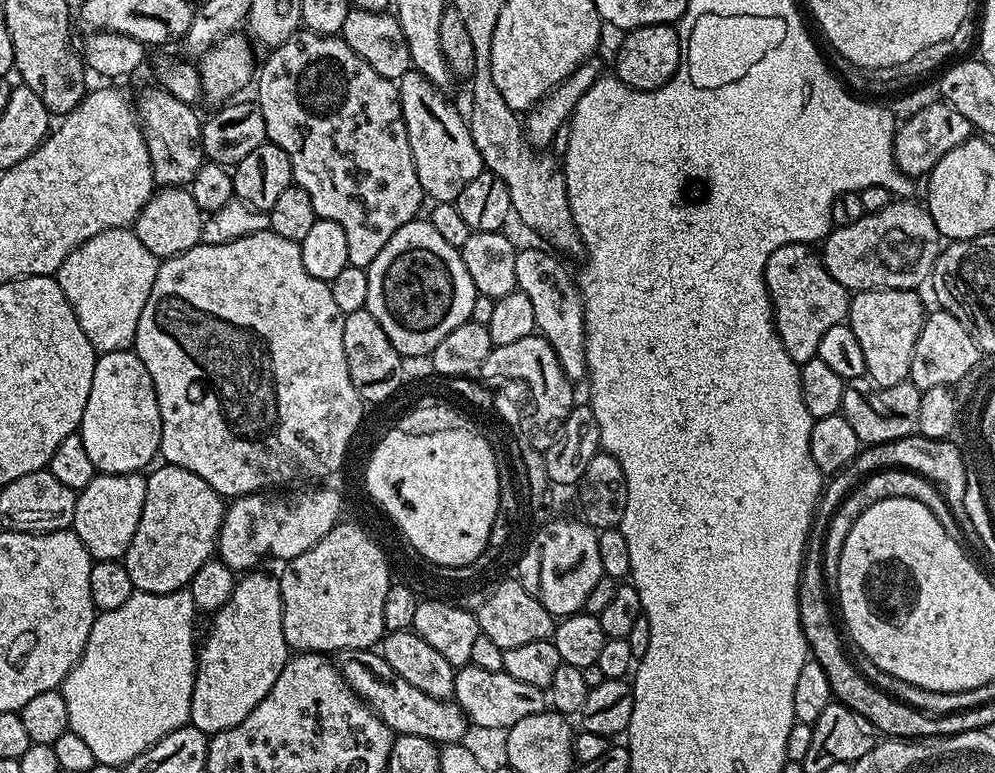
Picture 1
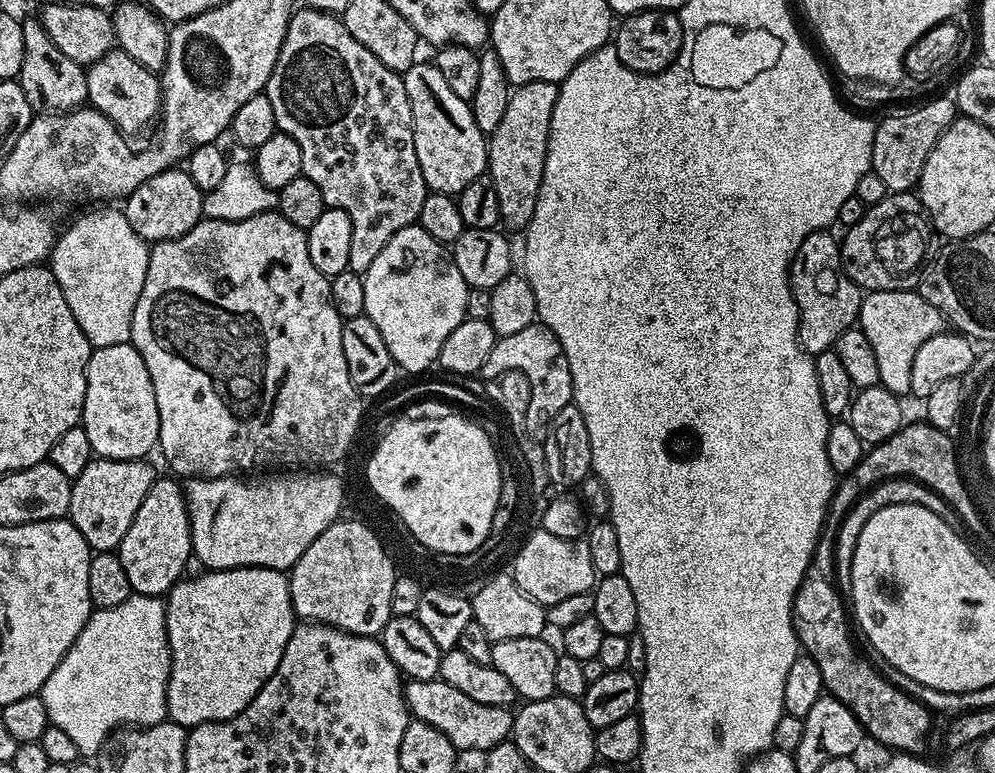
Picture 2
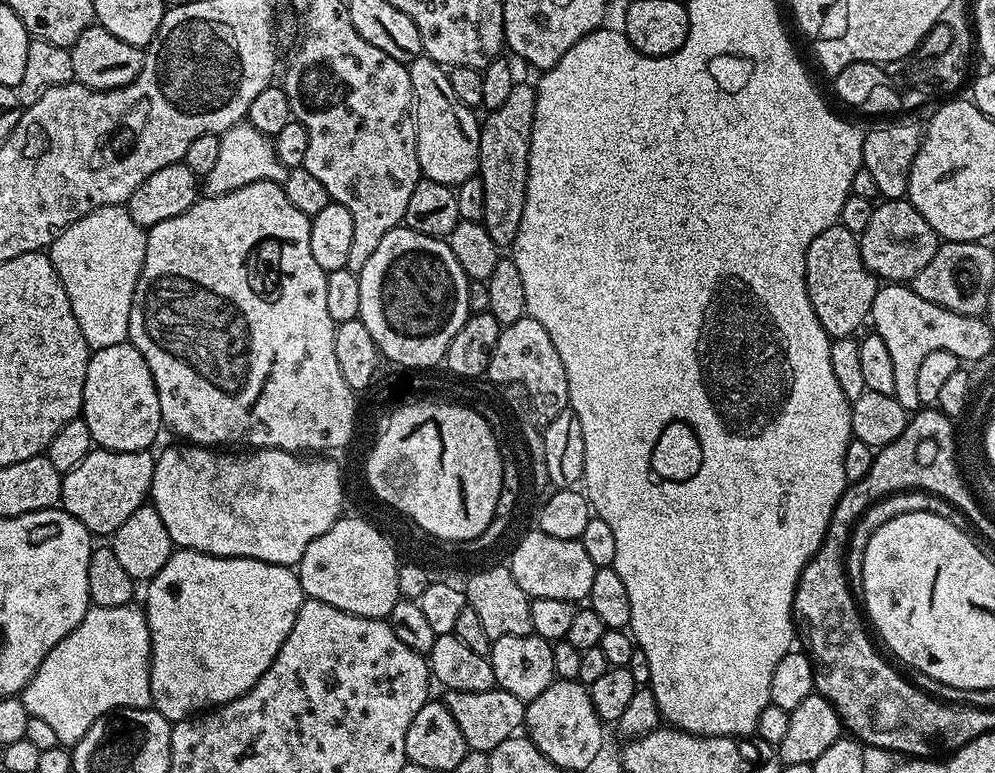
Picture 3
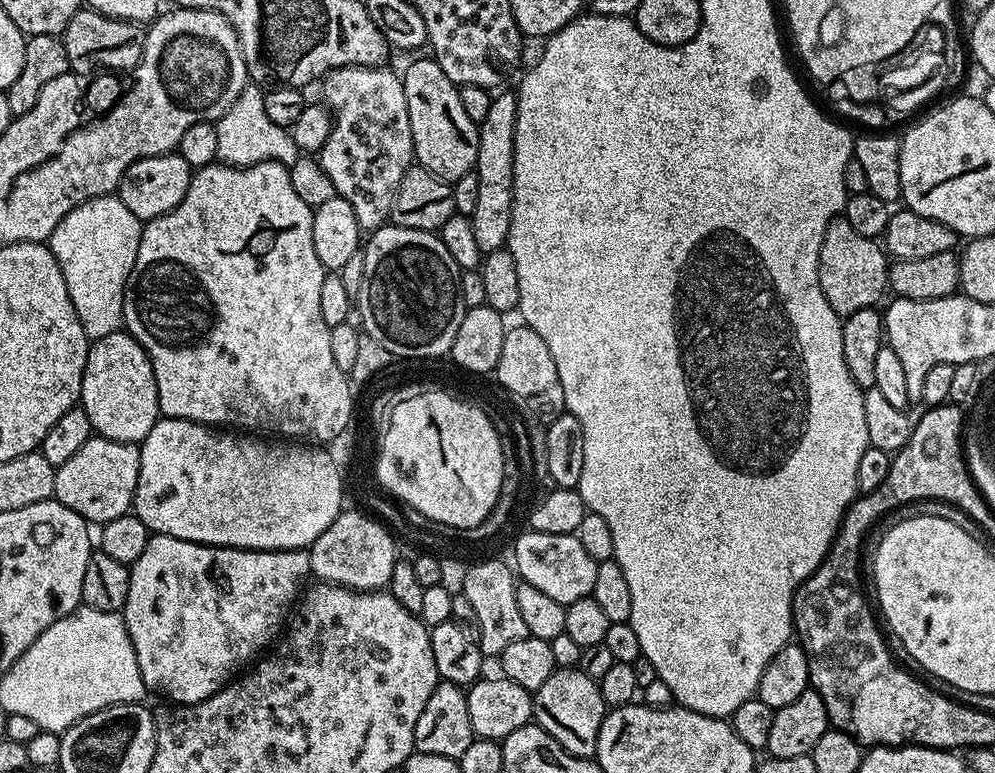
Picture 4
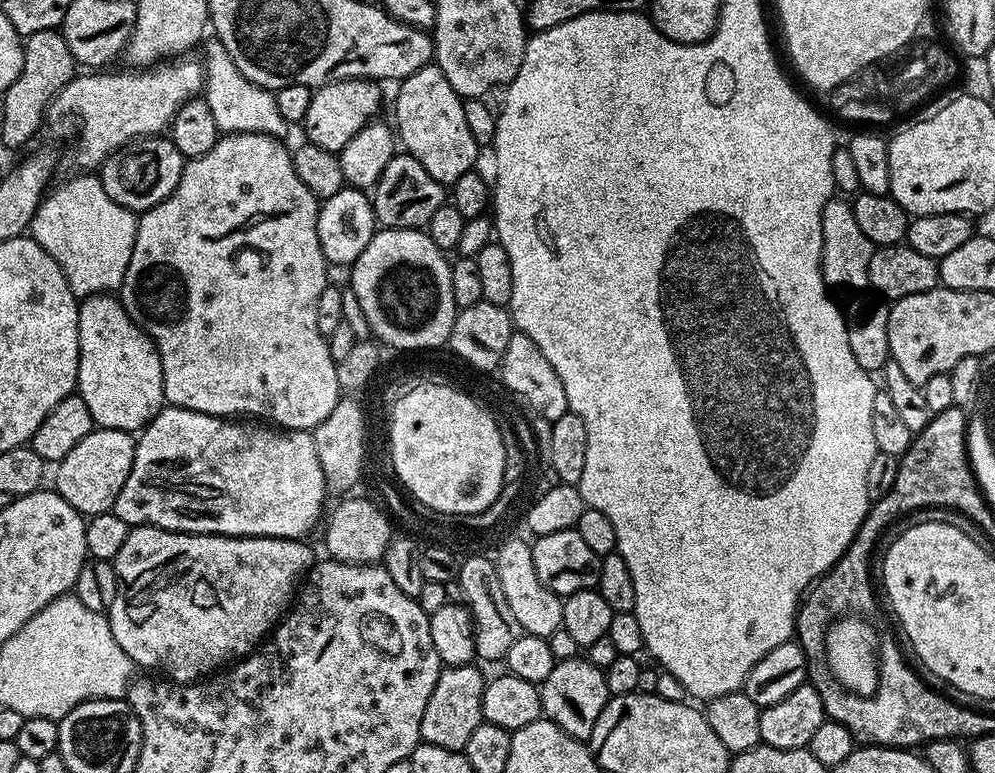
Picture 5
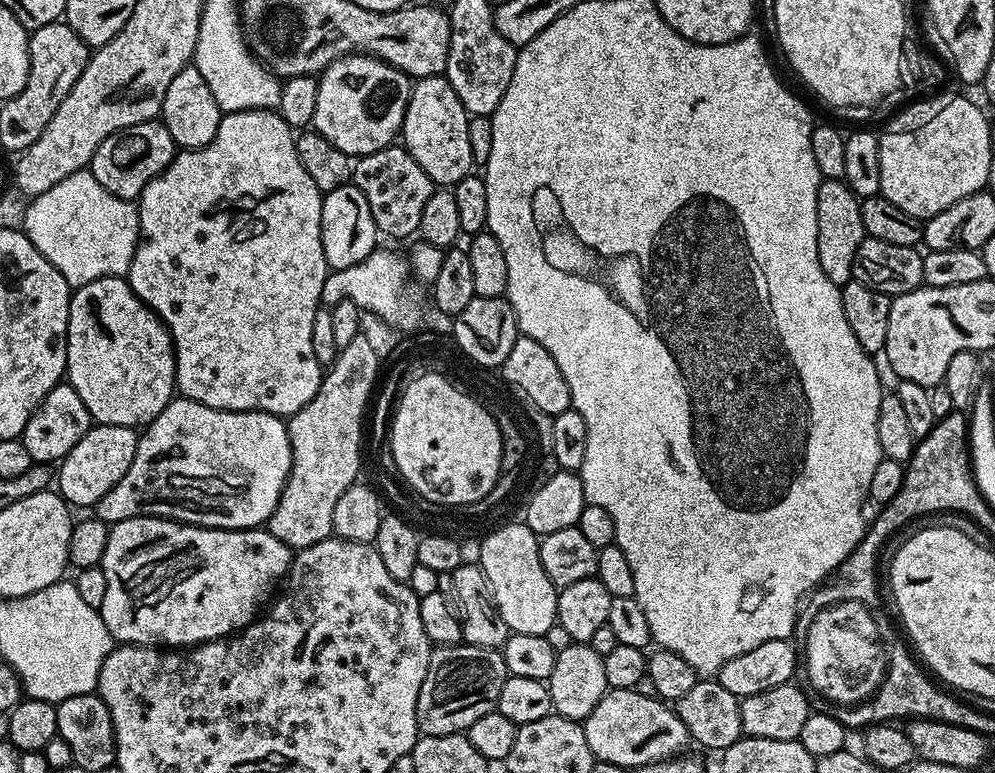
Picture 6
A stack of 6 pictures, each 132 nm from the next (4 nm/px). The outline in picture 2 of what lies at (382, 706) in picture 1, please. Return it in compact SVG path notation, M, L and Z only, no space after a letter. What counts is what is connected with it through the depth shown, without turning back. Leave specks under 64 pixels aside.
M408 680L404 685L404 700L408 703L409 713L415 719L442 730L450 742L461 753L489 752L494 746L505 743L512 734L513 713L502 706L486 706L486 702L474 702L466 694L461 694L450 682L441 680Z

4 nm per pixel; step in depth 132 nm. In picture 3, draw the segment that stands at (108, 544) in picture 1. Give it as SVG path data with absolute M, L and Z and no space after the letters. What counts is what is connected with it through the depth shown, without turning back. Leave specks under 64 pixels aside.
M102 447L86 454L74 470L63 473L60 504L69 512L93 537L111 537L113 532L138 510L140 505L149 499L154 478L156 456L151 451L111 452Z

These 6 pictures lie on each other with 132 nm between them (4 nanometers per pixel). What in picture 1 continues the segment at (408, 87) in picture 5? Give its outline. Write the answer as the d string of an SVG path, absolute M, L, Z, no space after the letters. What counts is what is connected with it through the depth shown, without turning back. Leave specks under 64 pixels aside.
M409 70L398 82L400 89L400 105L402 118L406 122L406 134L410 142L410 154L414 154L414 170L418 170L418 182L422 186L425 197L432 202L455 202L458 194L466 190L472 179L485 171L478 147L474 146L474 139L468 129L468 121L450 101L444 97L441 89L435 88L421 72Z

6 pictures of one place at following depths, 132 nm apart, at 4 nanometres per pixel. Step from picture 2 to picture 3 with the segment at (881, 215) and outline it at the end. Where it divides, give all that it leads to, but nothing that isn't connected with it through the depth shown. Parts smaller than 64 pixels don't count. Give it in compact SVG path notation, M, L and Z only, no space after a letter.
M884 200L873 207L870 223L866 230L859 233L860 253L866 267L884 282L910 282L934 258L940 249L942 240L936 231L922 218L922 214L913 206L912 201Z

